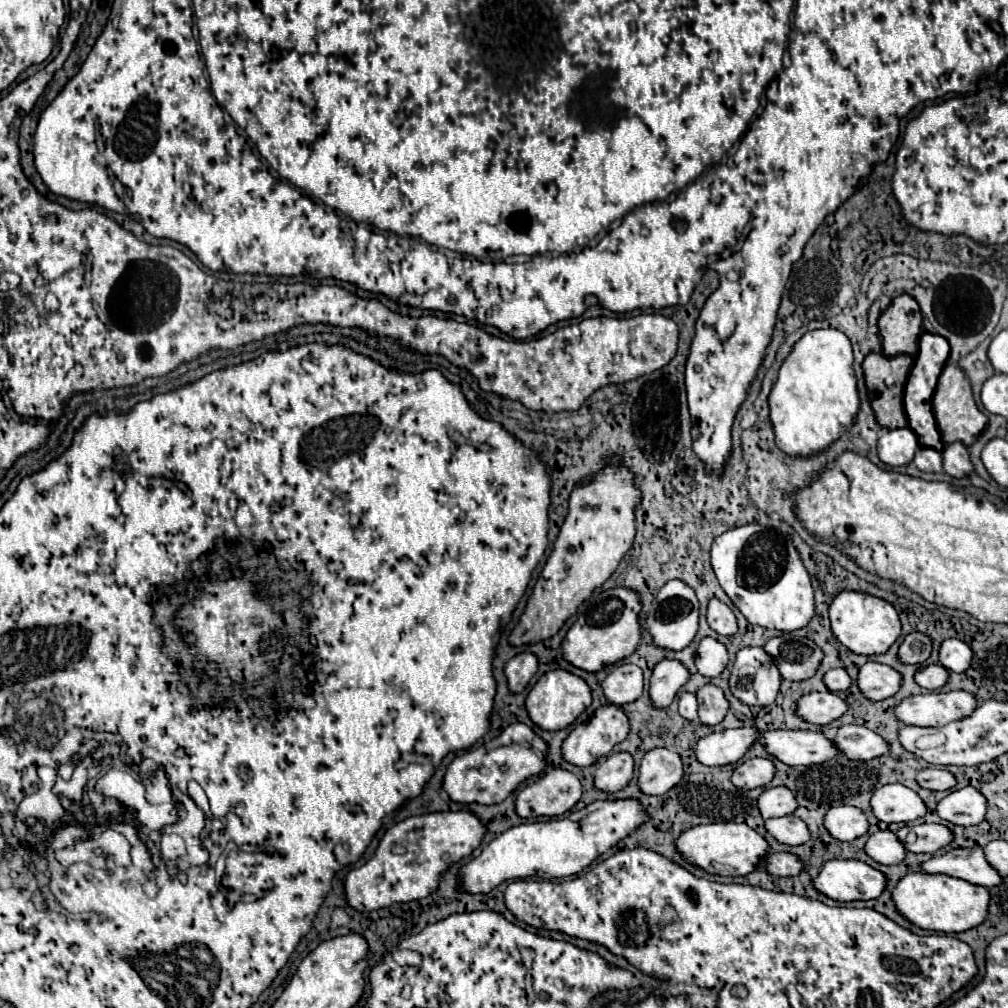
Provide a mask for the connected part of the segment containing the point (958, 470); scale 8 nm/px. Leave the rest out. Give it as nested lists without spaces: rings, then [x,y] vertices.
[[[960,442],[956,444],[948,444],[942,450],[942,464],[944,464],[944,472],[952,478],[964,478],[972,472],[972,462],[968,456],[968,448]]]

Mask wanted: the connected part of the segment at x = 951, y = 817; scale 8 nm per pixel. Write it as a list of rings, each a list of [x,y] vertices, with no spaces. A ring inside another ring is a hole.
[[[972,786],[950,792],[936,806],[936,814],[956,826],[980,824],[986,814],[986,798]]]

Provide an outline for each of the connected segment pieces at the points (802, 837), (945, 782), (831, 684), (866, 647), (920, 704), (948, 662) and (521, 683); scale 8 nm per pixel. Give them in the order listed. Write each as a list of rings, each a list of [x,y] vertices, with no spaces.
[[[782,816],[782,818],[770,818],[764,822],[770,836],[774,836],[780,844],[786,846],[800,846],[810,840],[810,832],[806,824],[796,816]]]
[[[926,768],[926,770],[920,770],[916,774],[916,782],[926,788],[926,790],[932,790],[932,792],[942,792],[942,790],[950,790],[954,788],[956,780],[954,776],[948,772],[948,770],[942,770],[942,768]]]
[[[834,668],[824,674],[824,684],[830,692],[842,692],[842,690],[848,690],[850,676],[846,674],[844,668]]]
[[[840,592],[830,604],[830,622],[834,636],[856,654],[884,654],[900,636],[900,618],[892,604],[860,592]]]
[[[964,690],[956,692],[928,692],[910,696],[896,704],[894,714],[902,724],[912,726],[944,726],[952,720],[972,714],[976,698]]]
[[[950,638],[950,640],[942,642],[938,658],[940,658],[940,664],[946,670],[964,672],[970,666],[970,662],[972,662],[972,650],[970,650],[970,646],[966,642]]]
[[[518,654],[514,656],[506,666],[504,666],[504,674],[508,680],[508,690],[510,694],[520,694],[526,684],[530,682],[530,678],[534,676],[538,668],[538,660],[532,654]]]

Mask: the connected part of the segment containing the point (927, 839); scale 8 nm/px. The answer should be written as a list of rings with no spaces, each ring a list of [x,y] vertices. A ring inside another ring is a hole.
[[[916,824],[916,826],[904,826],[896,832],[898,840],[904,844],[908,852],[936,852],[952,842],[952,832],[944,824]],[[908,832],[916,834],[914,842],[904,842]]]

